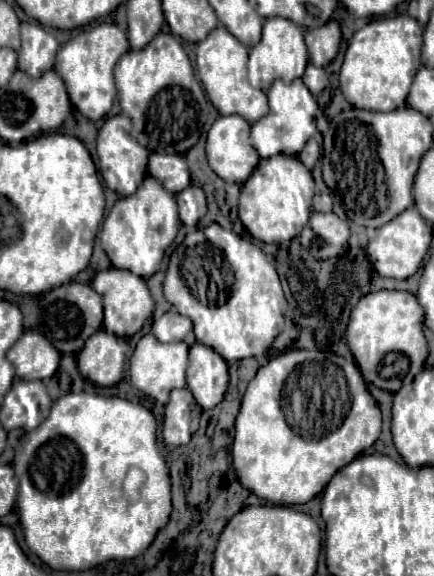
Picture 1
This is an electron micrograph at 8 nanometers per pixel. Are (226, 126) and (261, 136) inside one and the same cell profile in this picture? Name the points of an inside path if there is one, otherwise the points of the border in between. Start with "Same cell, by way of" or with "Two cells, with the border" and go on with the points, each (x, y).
Two cells, with the border (251, 124), (251, 144), (252, 147), (256, 148), (256, 151), (258, 152), (258, 155), (261, 158)

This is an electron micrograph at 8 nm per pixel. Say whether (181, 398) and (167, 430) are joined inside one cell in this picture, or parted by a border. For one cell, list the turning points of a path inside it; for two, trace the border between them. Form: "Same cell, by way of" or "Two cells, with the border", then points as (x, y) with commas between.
Same cell, by way of (173, 414)

